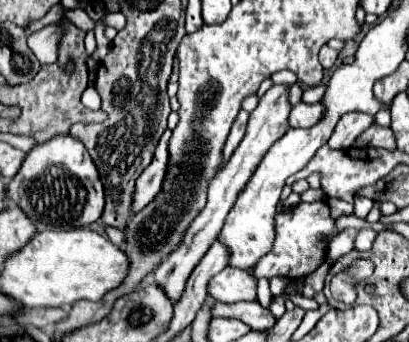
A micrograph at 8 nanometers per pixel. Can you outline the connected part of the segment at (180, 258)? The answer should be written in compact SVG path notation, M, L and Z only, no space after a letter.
M273 84L265 92L265 96L259 100L259 106L251 112L245 138L241 140L241 144L237 146L237 150L233 152L233 156L229 158L229 162L225 164L225 168L221 170L221 174L217 174L217 178L213 178L213 184L209 184L207 206L191 222L191 226L189 226L189 230L187 230L181 246L153 272L155 284L167 294L167 298L171 300L171 304L175 304L181 298L189 274L193 272L193 268L197 266L197 262L205 256L205 252L209 250L209 246L217 240L217 236L221 232L221 226L225 224L225 218L227 218L229 210L233 208L233 204L237 202L241 190L249 182L249 174L253 174L253 170L257 168L257 164L261 162L261 158L267 154L267 150L287 132L287 128L289 128L287 116L289 116L289 110L291 110L289 88L291 88L289 84Z

